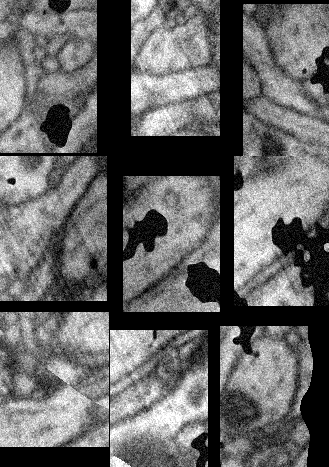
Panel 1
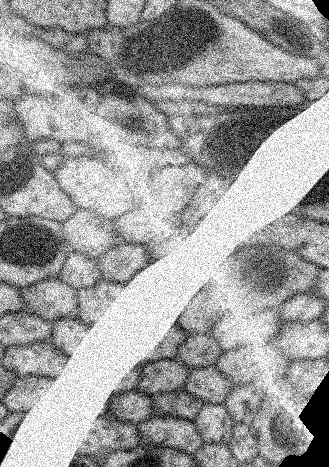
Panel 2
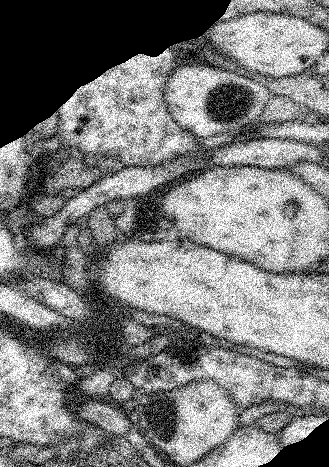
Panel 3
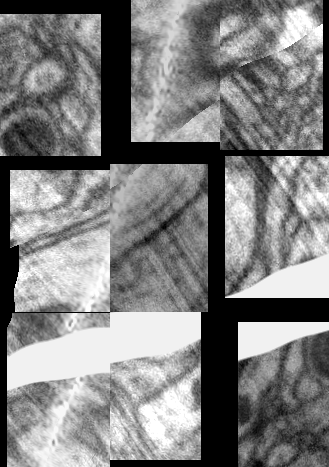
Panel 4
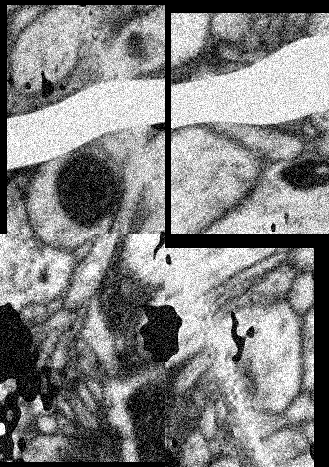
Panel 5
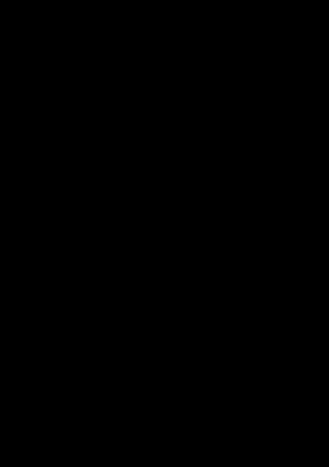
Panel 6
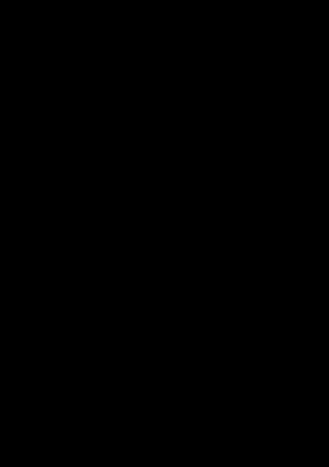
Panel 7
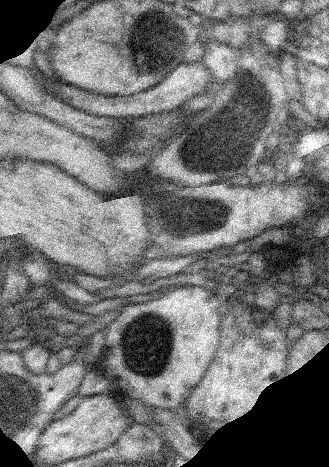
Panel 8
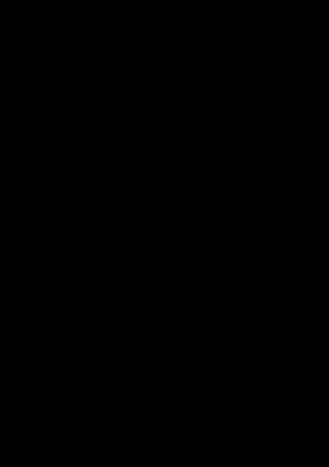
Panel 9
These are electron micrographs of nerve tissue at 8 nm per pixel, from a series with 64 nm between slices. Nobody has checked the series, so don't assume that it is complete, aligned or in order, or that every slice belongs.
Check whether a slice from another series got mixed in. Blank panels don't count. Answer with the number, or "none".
2

